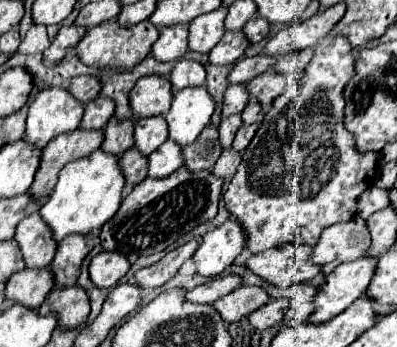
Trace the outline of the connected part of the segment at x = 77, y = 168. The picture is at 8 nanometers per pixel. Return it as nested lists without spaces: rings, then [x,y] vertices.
[[[98,148],[90,156],[72,160],[60,170],[58,184],[50,200],[40,208],[40,214],[52,228],[56,240],[62,240],[68,234],[88,234],[116,214],[122,204],[124,184],[126,176],[118,166],[118,156]]]

